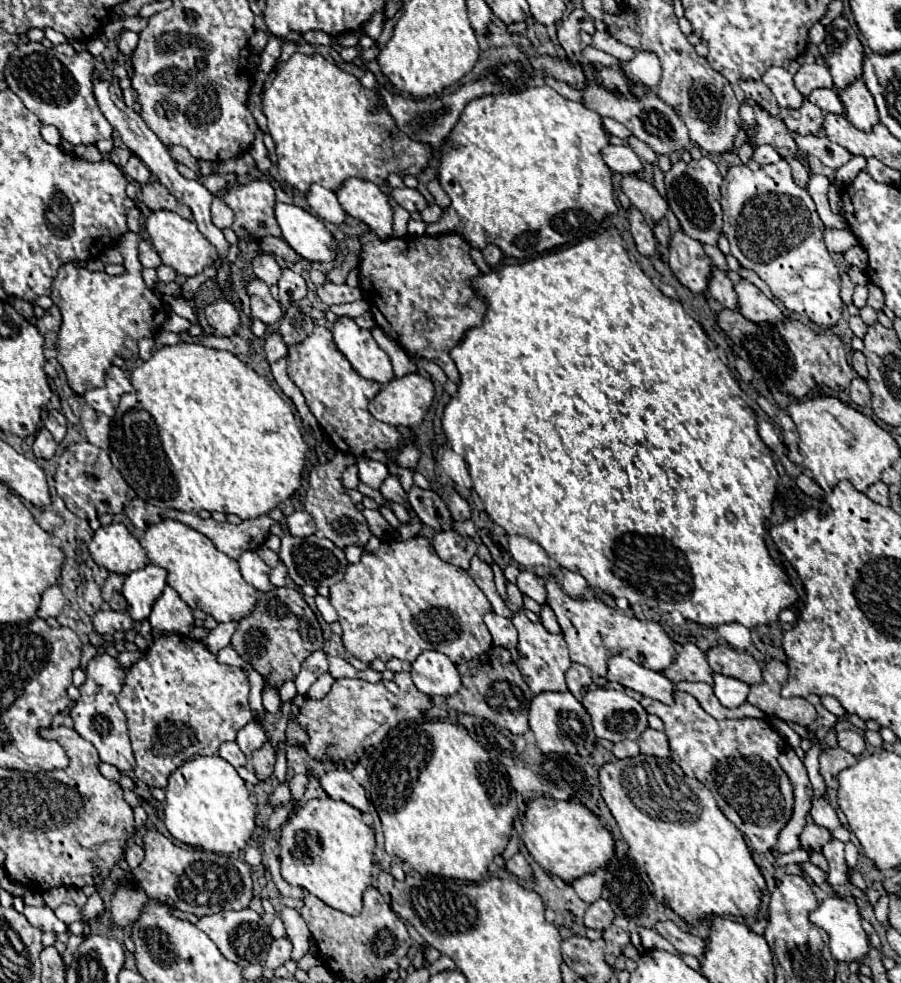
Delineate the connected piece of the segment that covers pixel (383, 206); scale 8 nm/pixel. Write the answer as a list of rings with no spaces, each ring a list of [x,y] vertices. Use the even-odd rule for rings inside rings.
[[[347,179],[335,195],[347,215],[367,223],[381,239],[391,237],[393,209],[375,183],[365,179]]]

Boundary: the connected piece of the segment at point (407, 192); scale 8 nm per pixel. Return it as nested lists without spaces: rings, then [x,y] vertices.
[[[403,187],[403,189],[393,189],[391,195],[393,195],[393,199],[395,199],[403,209],[407,209],[409,213],[423,211],[423,209],[427,207],[425,197],[423,197],[417,189],[407,189],[407,187]]]

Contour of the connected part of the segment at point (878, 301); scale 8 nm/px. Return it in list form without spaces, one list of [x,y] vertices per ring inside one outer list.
[[[869,279],[867,281],[867,289],[869,289],[869,299],[867,299],[867,305],[873,307],[873,309],[883,309],[885,305],[885,297],[883,297],[883,291]]]

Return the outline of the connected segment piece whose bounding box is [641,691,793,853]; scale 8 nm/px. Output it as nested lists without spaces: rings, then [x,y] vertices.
[[[675,691],[673,699],[675,699],[673,705],[665,705],[665,703],[661,703],[657,699],[649,699],[649,697],[641,699],[641,705],[645,707],[645,711],[657,715],[665,723],[663,733],[669,739],[671,759],[683,769],[683,773],[687,777],[699,779],[713,793],[721,795],[731,809],[737,811],[737,815],[741,817],[741,823],[743,823],[741,831],[755,851],[761,853],[761,851],[773,849],[773,845],[777,841],[777,833],[789,821],[789,815],[793,811],[793,789],[777,761],[777,757],[785,745],[783,737],[767,723],[767,719],[743,717],[743,719],[717,721],[709,713],[705,713],[703,707],[697,703],[697,699],[691,697],[689,693]]]

